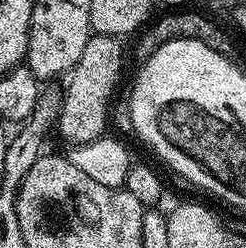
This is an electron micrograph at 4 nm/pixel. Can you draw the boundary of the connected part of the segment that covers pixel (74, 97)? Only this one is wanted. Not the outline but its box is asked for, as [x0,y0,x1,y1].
[57,35,123,145]

